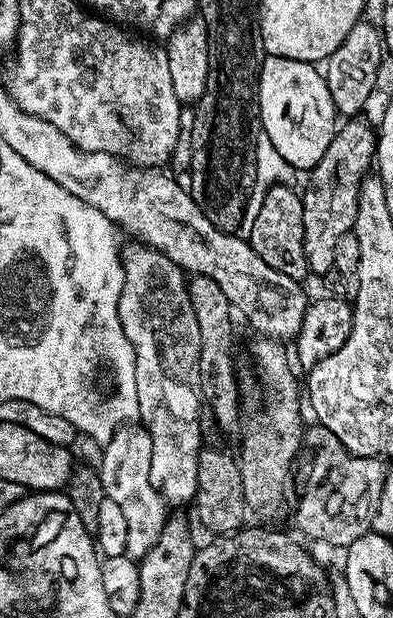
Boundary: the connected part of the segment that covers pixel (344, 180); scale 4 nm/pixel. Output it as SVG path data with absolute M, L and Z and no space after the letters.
M353 117L346 125L338 126L327 153L311 168L313 188L304 192L303 233L305 256L309 270L315 276L330 274L335 261L335 249L343 236L350 234L357 220L357 206L361 200L361 184L365 182L375 163L377 154L377 131L364 123L364 118Z

